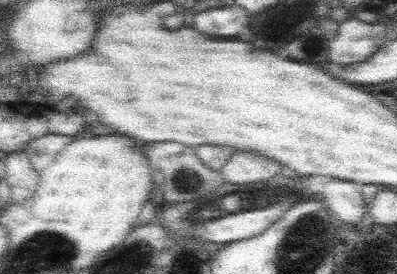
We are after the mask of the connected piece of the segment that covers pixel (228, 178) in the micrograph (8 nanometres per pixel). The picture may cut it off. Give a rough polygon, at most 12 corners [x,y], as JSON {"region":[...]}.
{"region":[[233,152],[219,172],[225,184],[249,186],[281,174],[257,152]]}

